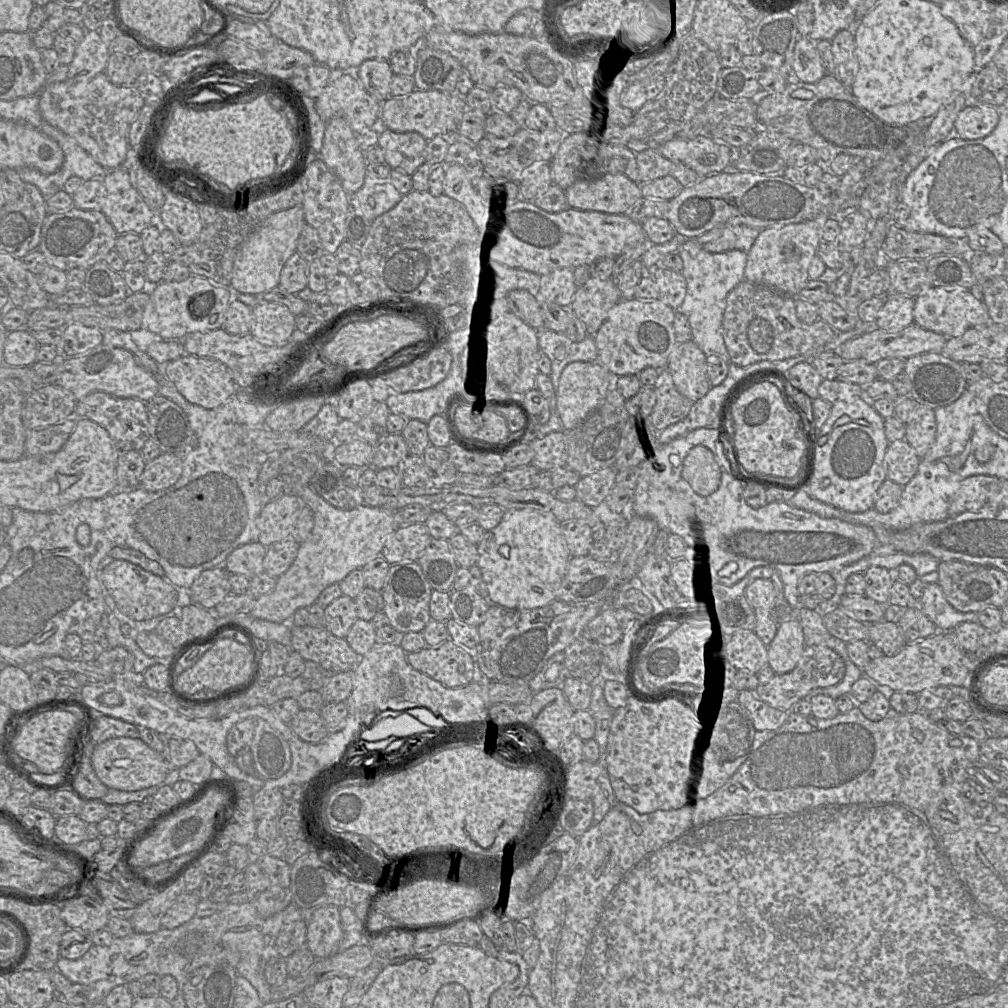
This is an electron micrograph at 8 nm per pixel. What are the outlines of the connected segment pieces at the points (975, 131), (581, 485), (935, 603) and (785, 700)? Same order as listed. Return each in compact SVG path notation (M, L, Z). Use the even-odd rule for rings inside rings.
M972 105L963 108L954 123L958 138L977 140L988 136L999 122L999 110L989 105Z
M606 468L580 477L574 486L576 500L593 509L605 502L606 497L615 485L616 473L617 471L614 468Z
M928 583L919 599L920 610L936 625L939 632L949 632L963 622L978 622L976 612L960 612L945 598L939 584Z
M804 639L804 649L802 656L797 664L797 666L790 672L785 674L776 674L768 683L760 684L755 690L755 695L768 705L781 709L784 711L791 711L792 706L804 699L809 698L809 693L813 689L825 688L828 686L833 686L838 684L844 678L846 671L845 663L843 659L834 650L825 646L805 646Z

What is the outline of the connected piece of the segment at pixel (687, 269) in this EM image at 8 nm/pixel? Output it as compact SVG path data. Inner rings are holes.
M688 238L679 248L678 254L683 261L681 273L687 283L687 292L677 310L687 317L692 330L692 341L706 356L716 355L730 362L722 335L723 314L729 292L745 280L747 253L736 249L722 253L708 252L695 238Z

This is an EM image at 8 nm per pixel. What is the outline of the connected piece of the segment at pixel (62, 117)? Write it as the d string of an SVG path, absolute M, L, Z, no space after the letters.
M102 72L89 81L47 83L38 96L47 123L73 138L107 170L121 167L129 149L129 128L146 103L134 86L117 86Z

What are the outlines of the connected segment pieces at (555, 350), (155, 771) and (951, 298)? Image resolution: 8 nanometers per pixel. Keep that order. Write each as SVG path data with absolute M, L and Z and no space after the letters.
M536 329L537 330L537 338L538 338L538 344L540 350L550 359L551 361L551 373L550 373L550 378L555 390L555 395L556 391L558 388L558 382L560 375L563 371L563 369L571 362L587 362L587 363L592 363L592 362L598 362L598 352L596 348L596 344L592 338L592 336L587 336L584 340L580 342L574 342L567 336L565 336L563 333L559 332L554 332L549 329Z
M113 737L99 743L92 753L92 767L97 777L109 788L137 791L160 786L169 772L165 759L139 738Z
M929 288L914 300L914 324L947 338L961 336L966 330L994 324L982 299L972 290L958 288Z

